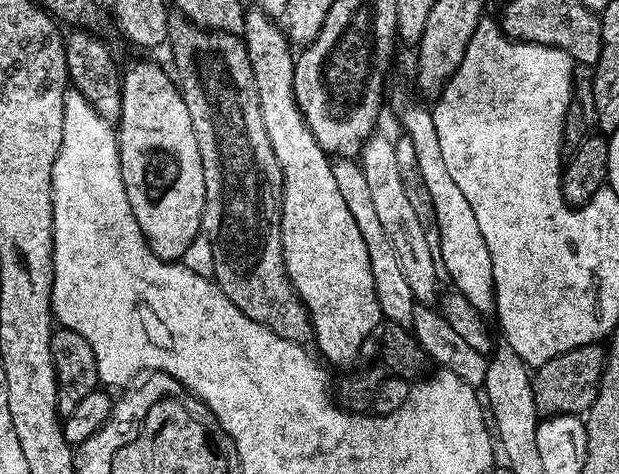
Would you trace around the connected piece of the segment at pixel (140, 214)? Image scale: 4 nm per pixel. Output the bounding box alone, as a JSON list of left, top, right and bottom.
[117,61,205,262]

